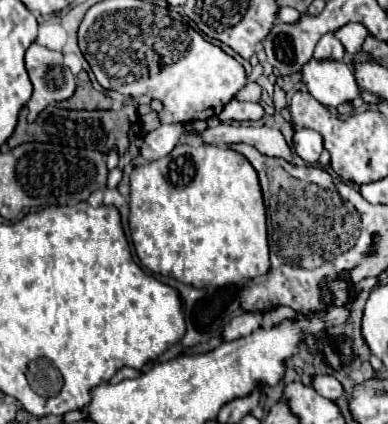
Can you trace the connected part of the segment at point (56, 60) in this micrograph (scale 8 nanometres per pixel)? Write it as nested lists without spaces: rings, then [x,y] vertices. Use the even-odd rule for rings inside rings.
[[[37,42],[27,48],[25,66],[33,84],[33,96],[27,102],[27,120],[33,122],[49,102],[67,100],[75,92],[75,76],[63,64],[61,52],[49,50]]]

